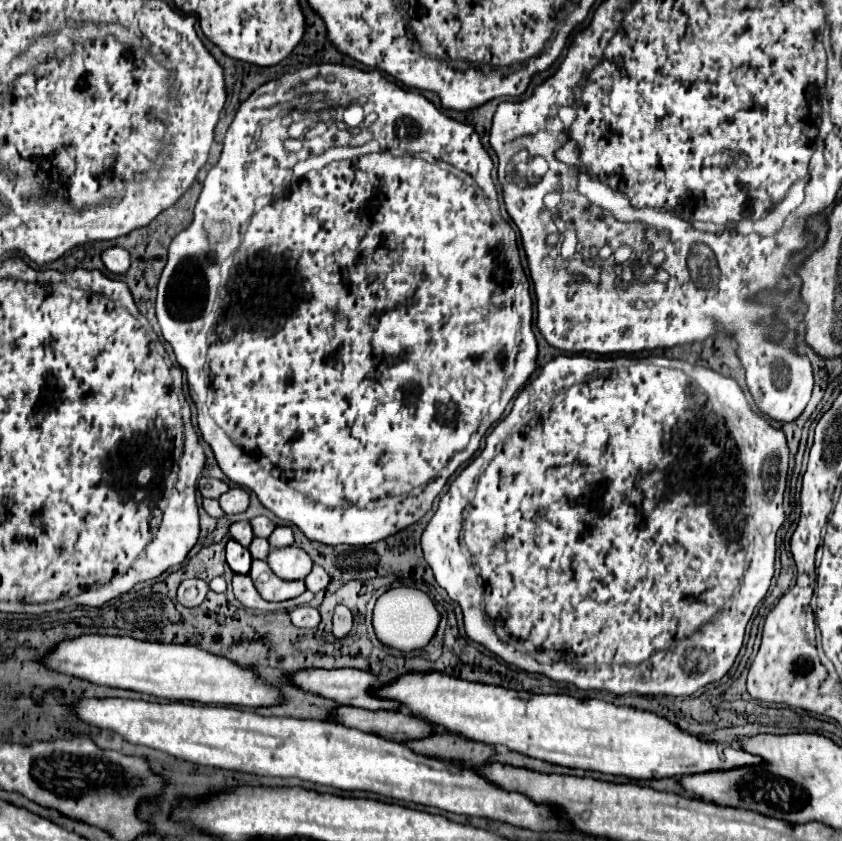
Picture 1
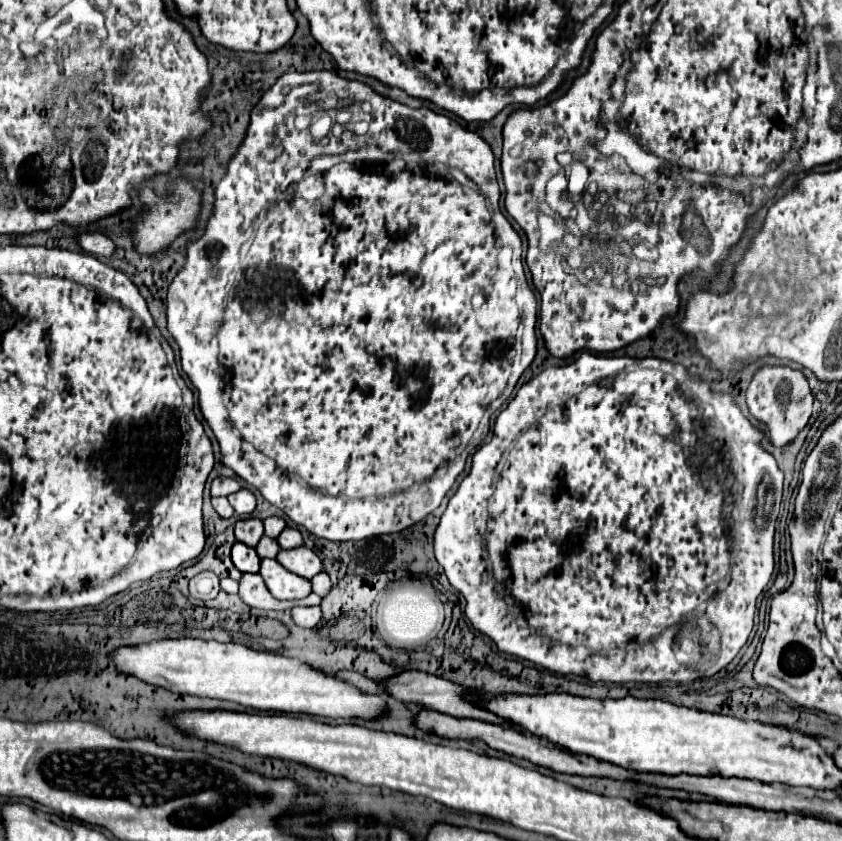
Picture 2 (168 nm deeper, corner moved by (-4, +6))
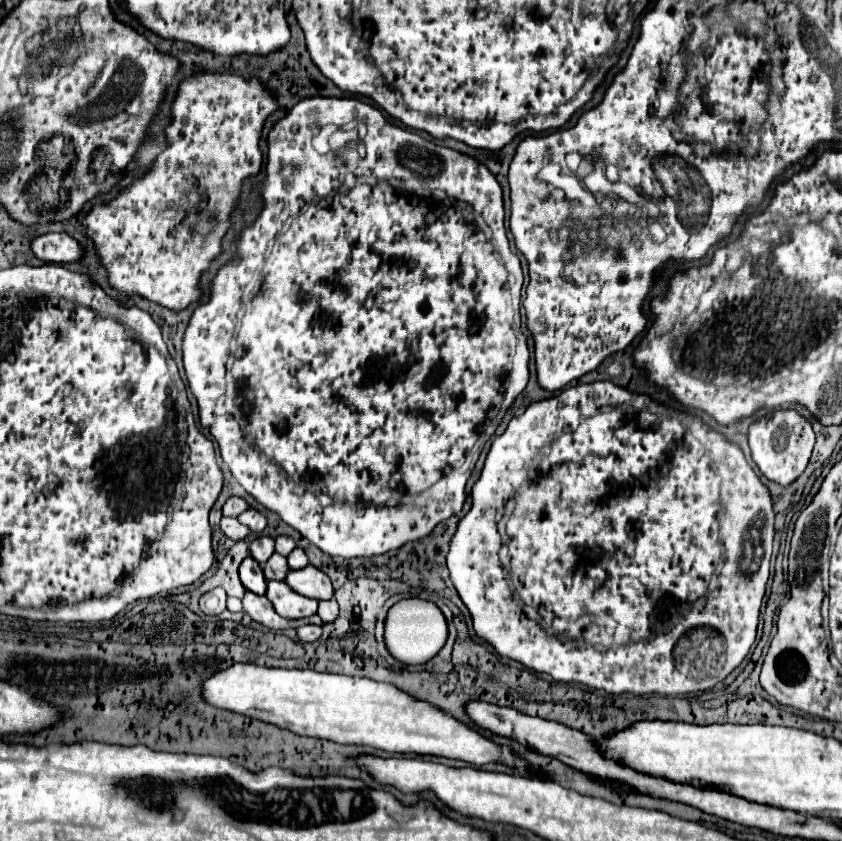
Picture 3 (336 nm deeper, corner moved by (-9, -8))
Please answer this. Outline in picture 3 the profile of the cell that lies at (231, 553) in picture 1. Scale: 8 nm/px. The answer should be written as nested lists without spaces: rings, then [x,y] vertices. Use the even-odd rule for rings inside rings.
[[[251,556],[245,558],[245,560],[241,562],[241,566],[239,566],[239,576],[241,576],[243,586],[245,586],[249,592],[265,594],[267,580],[265,580],[265,576],[263,576],[261,564],[257,564]]]

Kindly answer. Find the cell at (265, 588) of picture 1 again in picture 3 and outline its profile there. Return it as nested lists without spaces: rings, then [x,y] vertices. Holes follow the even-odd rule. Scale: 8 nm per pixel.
[[[271,580],[267,584],[267,598],[275,606],[277,614],[285,618],[305,618],[317,612],[317,600],[297,594],[285,582]]]

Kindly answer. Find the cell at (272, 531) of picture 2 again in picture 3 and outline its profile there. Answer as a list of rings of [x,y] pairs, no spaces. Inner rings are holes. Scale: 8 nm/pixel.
[[[277,536],[275,538],[275,552],[281,556],[289,556],[289,552],[295,548],[295,540],[289,536]]]

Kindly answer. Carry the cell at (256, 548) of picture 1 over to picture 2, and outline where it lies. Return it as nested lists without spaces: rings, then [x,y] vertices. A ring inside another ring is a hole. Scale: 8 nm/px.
[[[262,536],[262,540],[256,546],[256,552],[258,552],[260,558],[276,558],[278,552],[280,552],[280,546],[278,546],[278,542],[274,538]]]

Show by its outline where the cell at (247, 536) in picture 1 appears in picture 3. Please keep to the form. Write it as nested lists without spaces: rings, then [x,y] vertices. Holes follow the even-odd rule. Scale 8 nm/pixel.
[[[259,536],[259,538],[255,538],[253,542],[251,542],[251,556],[259,562],[259,564],[265,564],[269,558],[271,558],[271,554],[275,552],[275,546],[273,546],[275,542],[273,542],[273,538],[269,538],[269,536]]]

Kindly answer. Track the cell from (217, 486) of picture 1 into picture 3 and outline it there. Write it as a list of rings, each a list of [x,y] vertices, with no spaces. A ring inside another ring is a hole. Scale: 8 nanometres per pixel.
[[[231,496],[231,498],[225,502],[225,506],[223,506],[223,516],[239,516],[239,514],[245,512],[247,508],[249,508],[249,504],[247,504],[243,498]]]

